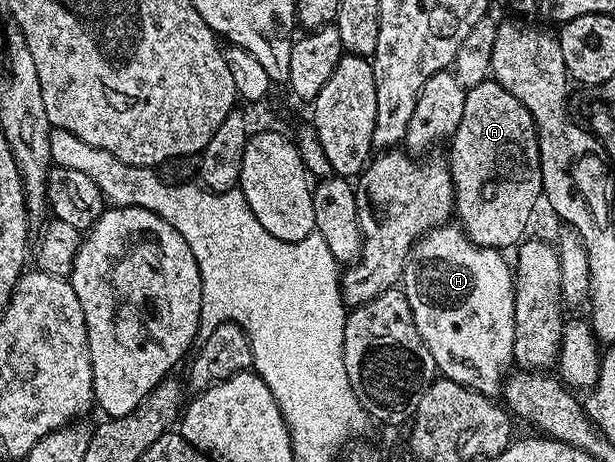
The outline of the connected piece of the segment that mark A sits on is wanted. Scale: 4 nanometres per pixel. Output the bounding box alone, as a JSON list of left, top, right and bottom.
[449,80,543,251]

